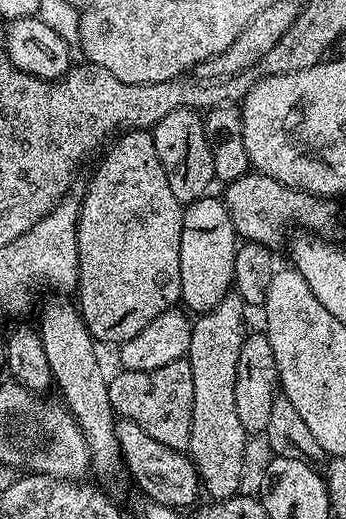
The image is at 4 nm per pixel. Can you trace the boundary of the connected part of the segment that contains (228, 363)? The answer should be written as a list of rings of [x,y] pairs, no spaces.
[[[230,294],[223,298],[223,302],[219,302],[219,306],[215,306],[215,310],[202,312],[192,321],[191,346],[189,347],[187,359],[191,366],[191,382],[195,382],[195,402],[191,410],[191,434],[189,435],[187,455],[192,460],[194,466],[197,467],[197,478],[203,485],[204,495],[206,492],[209,498],[217,502],[229,500],[233,496],[238,495],[242,491],[241,479],[245,476],[245,440],[247,440],[247,433],[243,430],[243,422],[239,422],[239,413],[235,410],[235,370],[239,367],[239,350],[243,350],[243,342],[247,335],[247,329],[245,329],[245,312],[247,312],[247,305],[243,303],[241,297],[236,294]]]

